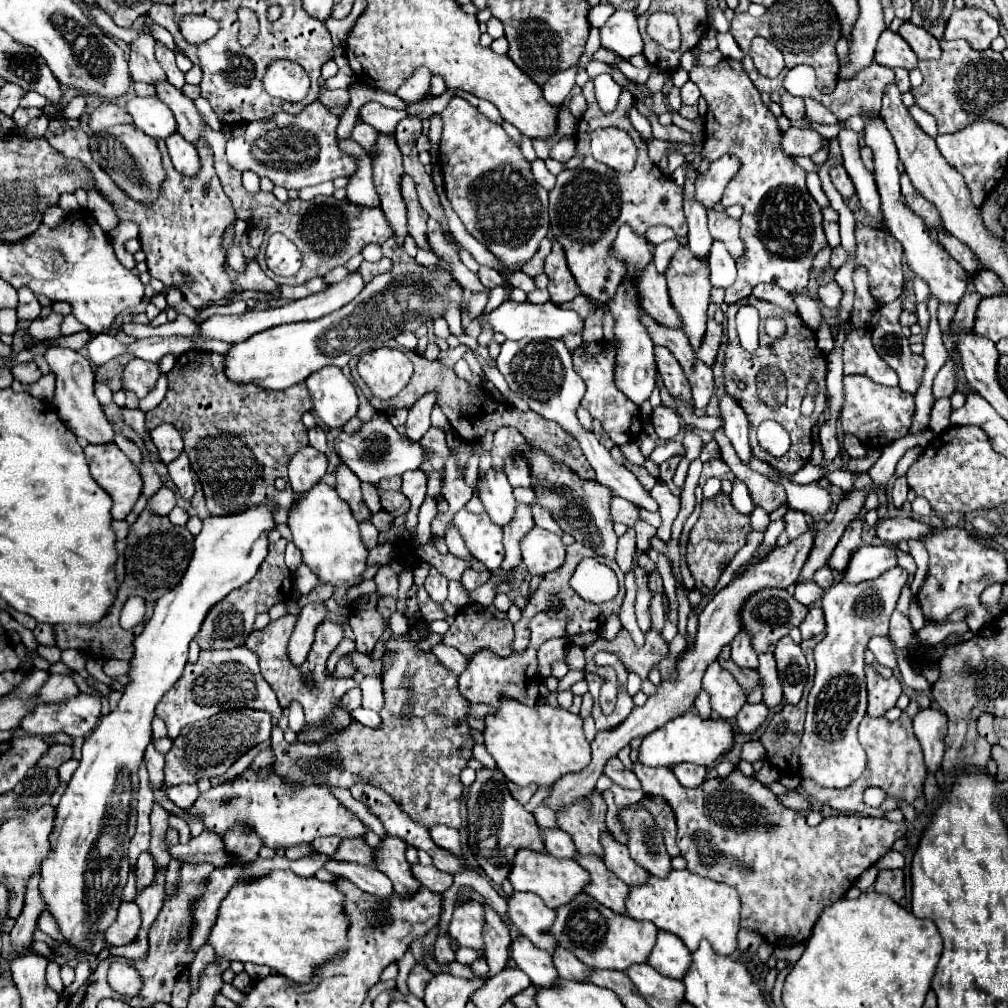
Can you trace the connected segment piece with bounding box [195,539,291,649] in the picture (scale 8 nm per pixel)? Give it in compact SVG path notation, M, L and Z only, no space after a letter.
M279 539L277 543L269 545L269 553L261 563L257 575L237 591L231 591L225 599L221 599L215 607L209 609L199 633L195 635L195 641L199 643L201 649L233 649L243 645L249 633L253 631L255 615L269 611L275 603L287 599L287 593L291 591L291 577L283 559L285 543L287 543L285 539Z

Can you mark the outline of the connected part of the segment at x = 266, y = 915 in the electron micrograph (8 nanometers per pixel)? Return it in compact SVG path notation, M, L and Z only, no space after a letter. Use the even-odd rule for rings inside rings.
M271 871L255 879L239 879L229 895L221 901L217 921L209 933L207 945L211 945L217 957L229 961L251 961L267 965L297 983L311 979L311 969L325 963L327 957L335 957L343 951L347 933L347 919L343 915L343 895L331 883L323 883L315 877L299 877L291 871Z

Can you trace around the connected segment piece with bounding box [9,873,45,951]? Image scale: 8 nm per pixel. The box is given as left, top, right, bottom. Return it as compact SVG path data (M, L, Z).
M35 873L33 879L31 879L31 883L27 885L25 907L23 907L21 915L15 919L15 925L13 925L11 933L9 933L9 937L11 937L11 941L13 941L13 947L19 949L19 951L25 949L25 947L33 941L31 935L33 935L35 927L37 927L37 917L39 917L39 913L45 909L45 907L43 907L43 901L39 899L39 889L37 889L37 885L39 885L39 873Z

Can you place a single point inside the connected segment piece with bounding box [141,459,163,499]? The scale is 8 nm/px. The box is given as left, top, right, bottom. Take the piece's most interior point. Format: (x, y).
(151, 482)

